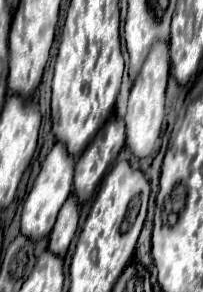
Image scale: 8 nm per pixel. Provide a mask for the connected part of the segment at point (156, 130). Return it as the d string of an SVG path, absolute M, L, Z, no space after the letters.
M156 41L150 47L150 53L140 69L140 75L134 79L130 97L128 97L128 111L124 117L126 123L126 147L138 157L148 157L154 151L154 145L162 131L164 121L164 91L170 75L170 57L168 57L168 43Z

